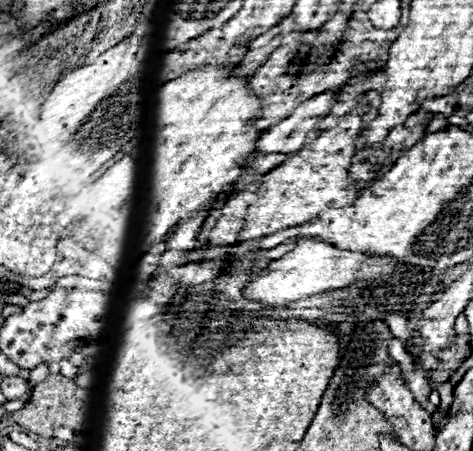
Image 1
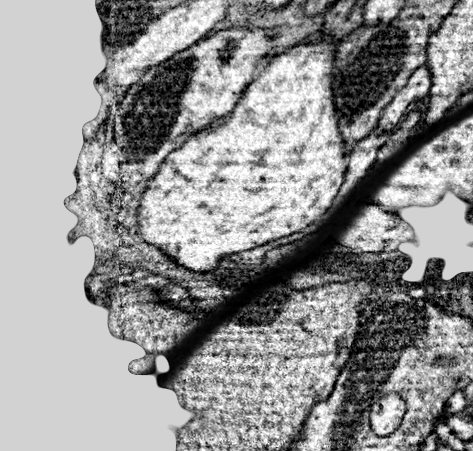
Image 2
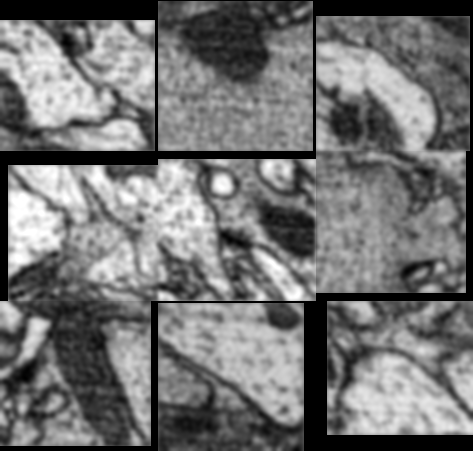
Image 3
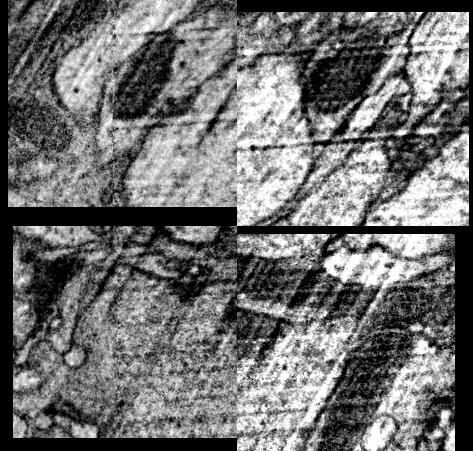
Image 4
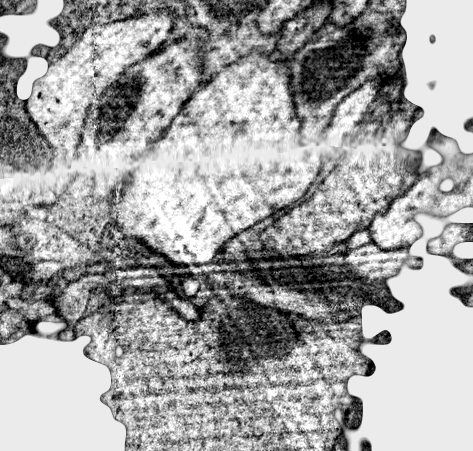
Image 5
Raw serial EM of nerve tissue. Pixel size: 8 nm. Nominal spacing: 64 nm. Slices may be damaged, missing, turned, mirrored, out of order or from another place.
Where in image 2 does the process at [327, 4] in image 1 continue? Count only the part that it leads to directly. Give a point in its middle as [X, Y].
[384, 8]

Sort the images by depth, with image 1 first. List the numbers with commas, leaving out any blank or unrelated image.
1, 3, 5, 4, 2

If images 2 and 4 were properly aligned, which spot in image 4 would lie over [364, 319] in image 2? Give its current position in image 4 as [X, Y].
[360, 347]

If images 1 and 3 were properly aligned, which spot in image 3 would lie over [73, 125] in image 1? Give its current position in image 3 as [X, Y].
[414, 140]

